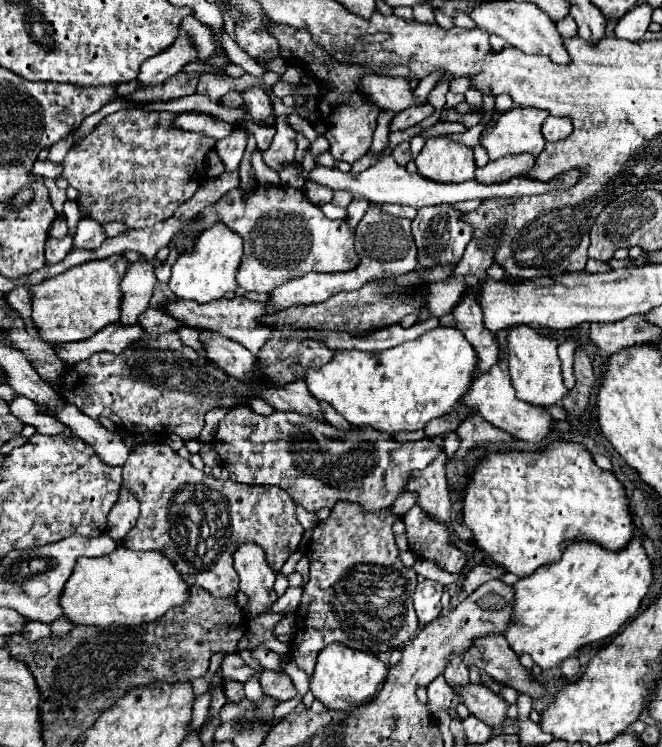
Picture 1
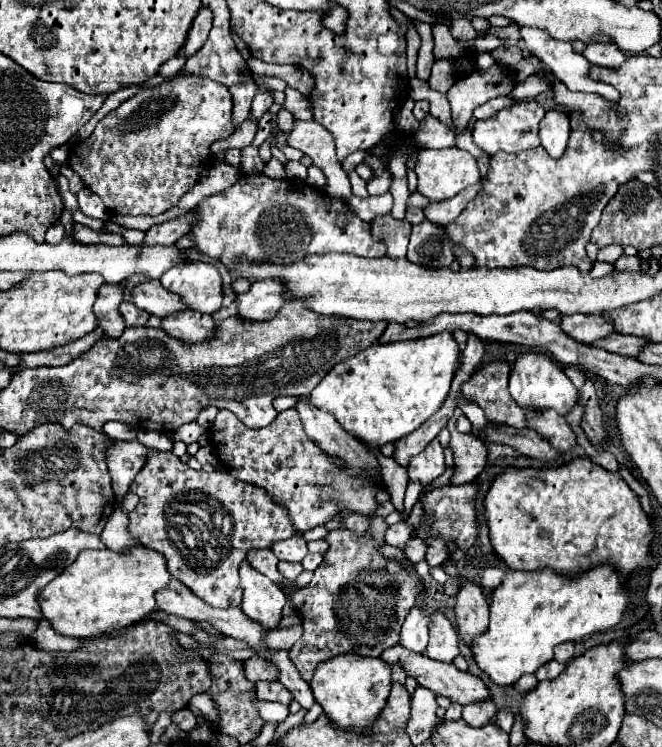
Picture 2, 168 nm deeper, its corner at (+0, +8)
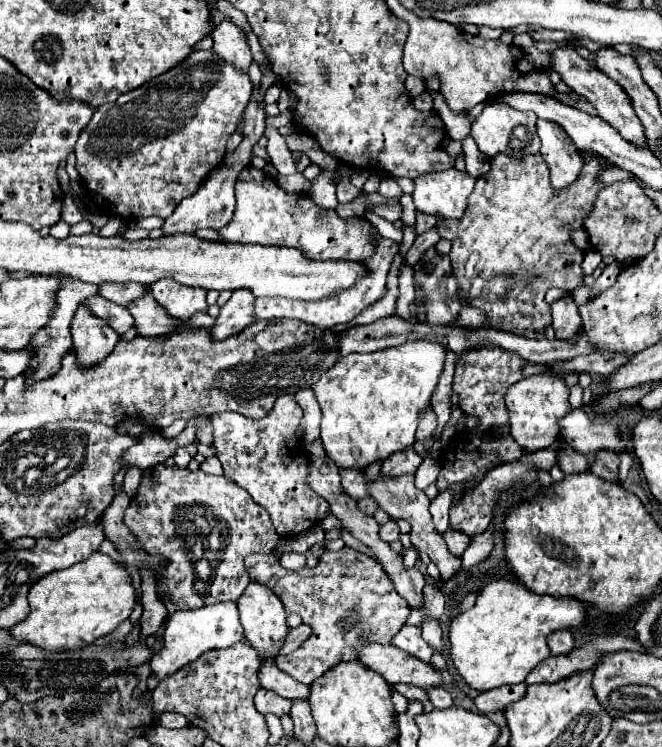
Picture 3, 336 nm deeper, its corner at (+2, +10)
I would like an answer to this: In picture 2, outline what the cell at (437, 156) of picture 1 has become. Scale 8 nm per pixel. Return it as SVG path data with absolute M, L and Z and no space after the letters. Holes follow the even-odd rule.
M452 147L452 149L422 149L418 153L418 163L416 163L414 171L418 175L418 193L428 197L432 203L452 199L462 189L466 189L466 187L478 183L478 179L482 179L480 171L476 167L476 159L468 151L462 151L458 147Z

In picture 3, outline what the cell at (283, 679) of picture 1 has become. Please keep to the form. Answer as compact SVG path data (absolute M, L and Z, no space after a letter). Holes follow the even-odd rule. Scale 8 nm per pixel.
M260 689L254 697L254 703L256 703L256 709L266 715L266 713L274 713L278 717L286 715L290 711L290 705L292 701L284 701L284 697L268 691L268 689Z

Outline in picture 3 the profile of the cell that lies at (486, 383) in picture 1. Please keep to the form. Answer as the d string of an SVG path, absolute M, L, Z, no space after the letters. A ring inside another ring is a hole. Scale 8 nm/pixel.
M584 405L572 409L560 419L560 439L578 453L596 453L600 449L624 449L624 443L618 439L618 425L614 421L606 421L602 425L592 423Z

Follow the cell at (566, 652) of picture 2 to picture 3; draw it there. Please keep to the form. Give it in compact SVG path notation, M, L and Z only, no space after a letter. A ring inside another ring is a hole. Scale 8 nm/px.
M554 631L552 635L548 635L548 645L552 655L564 655L570 653L574 647L574 639L570 631Z

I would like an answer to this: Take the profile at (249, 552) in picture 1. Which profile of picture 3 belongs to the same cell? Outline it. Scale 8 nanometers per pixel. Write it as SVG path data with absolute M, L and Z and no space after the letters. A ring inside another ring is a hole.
M250 581L248 589L244 589L242 597L238 599L238 609L240 609L240 623L244 627L244 637L258 651L258 655L264 657L262 661L274 659L286 633L288 633L286 609L284 609L282 601L272 591L268 591L266 585L262 585L258 581Z

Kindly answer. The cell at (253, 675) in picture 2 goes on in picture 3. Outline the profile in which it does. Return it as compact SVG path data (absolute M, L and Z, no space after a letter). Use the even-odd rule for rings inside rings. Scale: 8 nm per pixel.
M266 661L260 665L258 681L264 689L270 689L286 699L306 699L310 693L308 685L298 683L292 677L288 677L288 673L278 669L278 665L274 661Z

